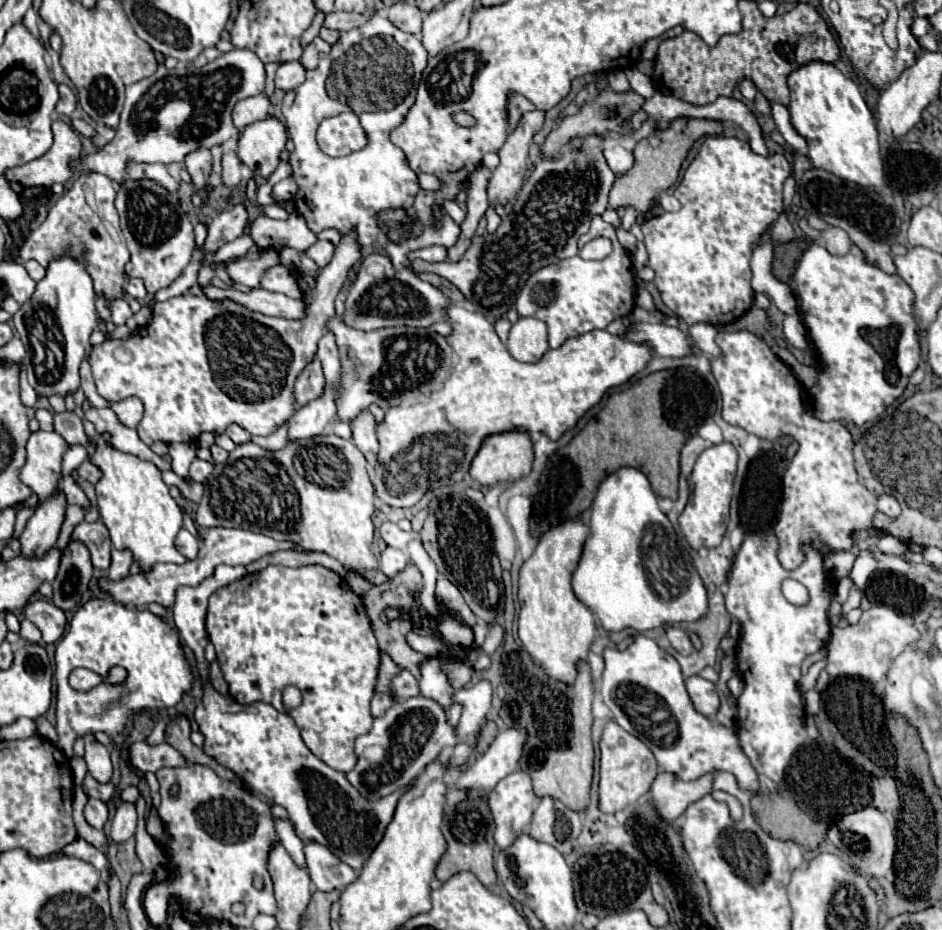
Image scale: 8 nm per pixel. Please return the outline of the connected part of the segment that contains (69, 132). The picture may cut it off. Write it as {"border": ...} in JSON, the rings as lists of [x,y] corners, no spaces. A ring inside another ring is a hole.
{"border":[[[56,119],[52,123],[52,131],[54,131],[54,143],[50,147],[50,151],[26,165],[20,165],[20,167],[14,167],[10,171],[6,171],[6,179],[8,183],[12,185],[12,189],[20,195],[20,197],[38,197],[42,195],[44,191],[48,191],[54,183],[66,183],[74,171],[68,167],[70,159],[78,157],[80,155],[80,135],[74,131],[74,127],[68,123],[68,121],[62,121],[62,119]]]}

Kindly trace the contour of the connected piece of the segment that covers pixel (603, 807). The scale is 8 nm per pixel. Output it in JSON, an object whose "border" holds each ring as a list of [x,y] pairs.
{"border":[[[608,721],[608,725],[602,731],[602,739],[600,739],[600,787],[598,787],[598,807],[602,813],[616,813],[620,809],[626,809],[628,805],[636,803],[642,795],[646,795],[650,791],[650,783],[654,783],[656,775],[658,775],[658,765],[656,759],[652,755],[652,751],[634,735],[630,735],[628,731],[624,731],[616,721]]]}

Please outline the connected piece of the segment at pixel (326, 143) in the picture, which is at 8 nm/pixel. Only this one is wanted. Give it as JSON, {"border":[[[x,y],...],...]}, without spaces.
{"border":[[[342,113],[338,117],[322,121],[316,139],[320,149],[330,157],[350,155],[366,147],[366,133],[362,131],[354,113]]]}

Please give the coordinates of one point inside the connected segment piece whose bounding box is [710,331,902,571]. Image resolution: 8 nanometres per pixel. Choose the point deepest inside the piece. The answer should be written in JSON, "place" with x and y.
{"place":[822,496]}

